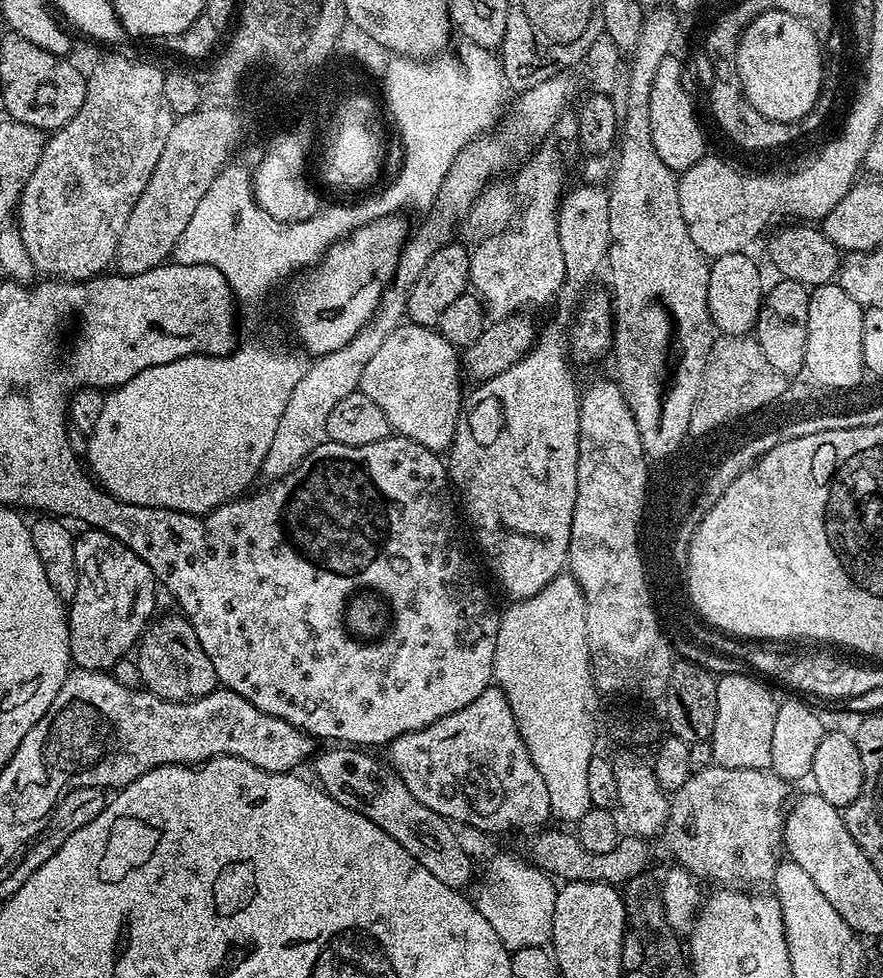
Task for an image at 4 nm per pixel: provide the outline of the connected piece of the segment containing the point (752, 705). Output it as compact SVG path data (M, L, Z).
M752 674L721 675L717 679L716 713L711 741L712 758L719 767L758 770L767 769L771 765L770 742L774 742L778 696L763 683L763 679Z

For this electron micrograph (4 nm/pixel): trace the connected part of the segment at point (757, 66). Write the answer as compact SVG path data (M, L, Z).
M770 10L758 14L746 26L740 35L740 45L734 57L736 70L740 73L740 81L744 87L746 98L768 120L802 120L815 106L820 86L824 80L825 57L820 57L821 41L804 25L804 21L794 18L794 14L786 14L782 10Z

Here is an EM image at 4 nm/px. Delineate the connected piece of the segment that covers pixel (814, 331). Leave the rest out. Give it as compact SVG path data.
M833 282L817 284L809 291L810 318L806 321L806 362L804 367L813 381L823 384L856 384L861 380L862 318L864 308L842 286Z

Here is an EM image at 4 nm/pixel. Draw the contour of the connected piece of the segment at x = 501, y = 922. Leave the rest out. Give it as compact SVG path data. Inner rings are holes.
M516 856L494 857L485 866L480 889L474 895L474 903L482 918L494 926L494 934L502 938L502 946L506 946L511 953L524 947L545 947L551 941L554 926L557 885L549 873L527 859L524 860L519 860Z

